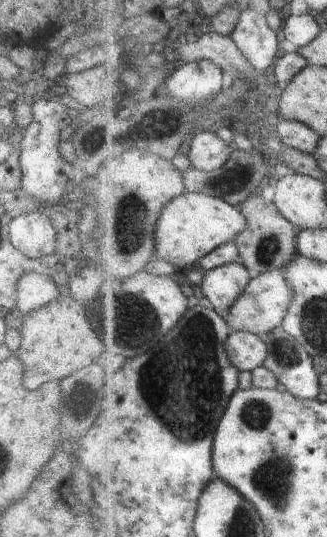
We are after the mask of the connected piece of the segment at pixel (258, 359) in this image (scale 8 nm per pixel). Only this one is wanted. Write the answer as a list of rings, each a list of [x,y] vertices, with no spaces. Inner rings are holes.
[[[232,330],[227,343],[230,360],[251,373],[264,367],[269,358],[269,346],[262,336],[250,331]]]

